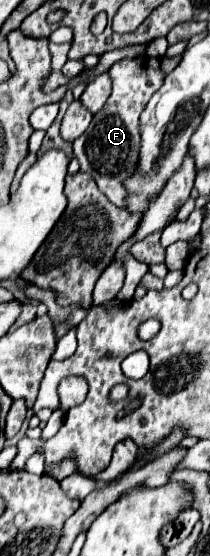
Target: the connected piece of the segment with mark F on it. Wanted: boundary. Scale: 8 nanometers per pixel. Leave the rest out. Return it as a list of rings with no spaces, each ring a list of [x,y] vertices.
[[[150,56],[118,60],[112,64],[108,74],[112,80],[112,94],[104,108],[94,114],[88,130],[74,142],[74,154],[80,162],[80,172],[90,174],[96,180],[100,192],[104,192],[112,204],[124,208],[122,180],[136,166],[136,152],[140,144],[138,118],[150,96],[162,86],[164,74],[160,72],[160,58]]]

